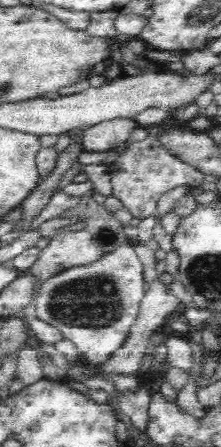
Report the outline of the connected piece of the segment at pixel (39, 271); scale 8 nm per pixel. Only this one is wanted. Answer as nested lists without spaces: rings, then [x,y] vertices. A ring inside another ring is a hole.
[[[86,228],[79,231],[61,231],[48,238],[45,249],[39,249],[29,272],[42,284],[51,274],[74,265],[85,265],[104,254],[98,248],[91,232]]]

